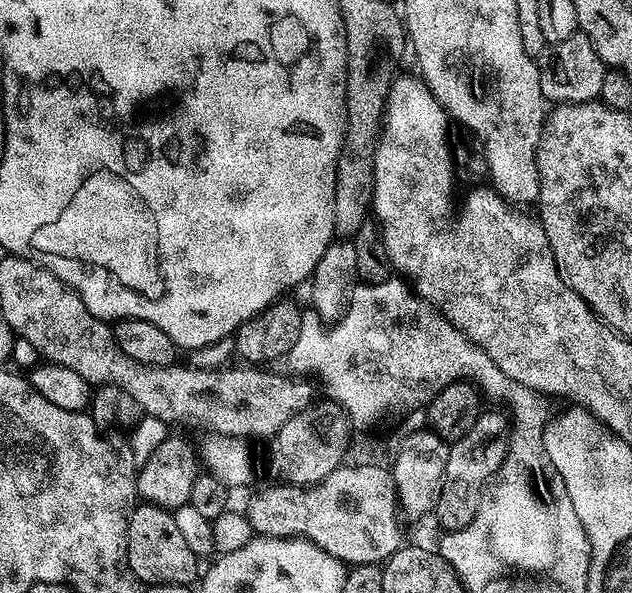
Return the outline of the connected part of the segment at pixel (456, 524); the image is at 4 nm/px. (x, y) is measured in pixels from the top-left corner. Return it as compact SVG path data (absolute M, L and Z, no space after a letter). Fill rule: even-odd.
M485 410L478 417L472 430L450 445L441 493L434 508L434 515L437 515L442 525L441 528L445 532L462 530L475 518L476 511L479 510L479 505L485 494L487 483L501 470L502 461L506 457L508 448L503 440L502 442L487 440L500 434L505 423L507 426L507 416L505 419L498 411ZM482 421L486 421L486 429L482 429Z

